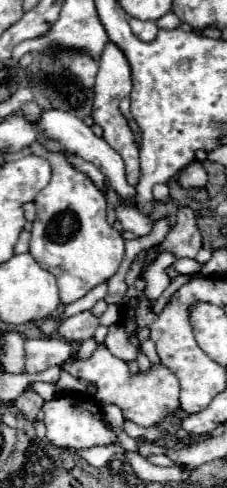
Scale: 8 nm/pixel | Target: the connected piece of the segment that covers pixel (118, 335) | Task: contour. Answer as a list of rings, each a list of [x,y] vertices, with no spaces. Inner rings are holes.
[[[112,325],[110,327],[110,333],[106,337],[106,347],[118,359],[122,359],[126,363],[132,363],[132,361],[138,359],[138,347],[136,345],[130,345],[126,337],[128,335],[126,335],[126,331],[124,331],[122,325]]]

